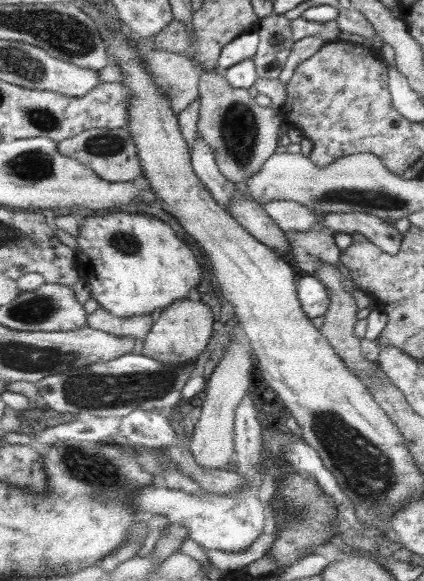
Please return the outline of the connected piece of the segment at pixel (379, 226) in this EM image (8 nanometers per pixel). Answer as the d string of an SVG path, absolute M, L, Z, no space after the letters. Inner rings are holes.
M330 212L321 215L322 225L325 229L346 234L360 233L368 238L380 250L394 255L401 247L403 234L394 224L387 223L383 218L367 212Z

